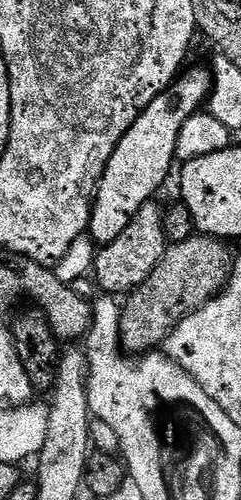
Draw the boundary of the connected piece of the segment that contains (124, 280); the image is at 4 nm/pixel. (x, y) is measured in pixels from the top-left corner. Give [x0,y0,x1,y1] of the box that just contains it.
[94,202,169,294]

